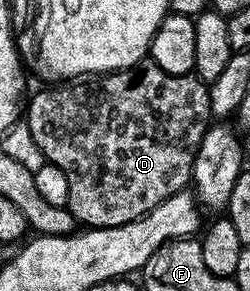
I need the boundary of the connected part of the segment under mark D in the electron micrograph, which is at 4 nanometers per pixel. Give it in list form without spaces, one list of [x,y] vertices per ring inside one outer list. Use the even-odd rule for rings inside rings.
[[[140,63],[132,69],[117,69],[113,73],[101,73],[88,75],[82,79],[63,83],[60,89],[52,93],[30,94],[25,105],[25,122],[32,135],[32,141],[43,152],[44,158],[50,164],[61,167],[65,171],[65,179],[69,179],[69,199],[67,208],[80,226],[93,229],[108,229],[124,225],[130,221],[144,217],[153,207],[157,207],[165,199],[169,199],[174,193],[182,193],[191,185],[191,172],[193,171],[193,159],[197,155],[197,147],[201,147],[201,139],[205,135],[208,125],[212,124],[211,116],[211,90],[204,82],[194,75],[169,75],[161,71],[154,63]]]

